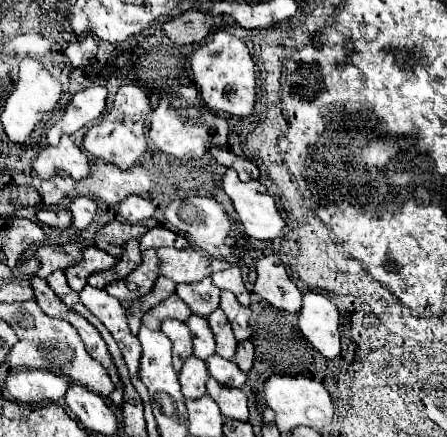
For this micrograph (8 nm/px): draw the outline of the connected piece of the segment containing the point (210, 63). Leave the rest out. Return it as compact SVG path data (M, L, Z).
M215 31L213 37L201 45L191 57L193 83L199 85L205 105L229 121L229 117L247 117L255 107L255 61L243 41L227 31Z

